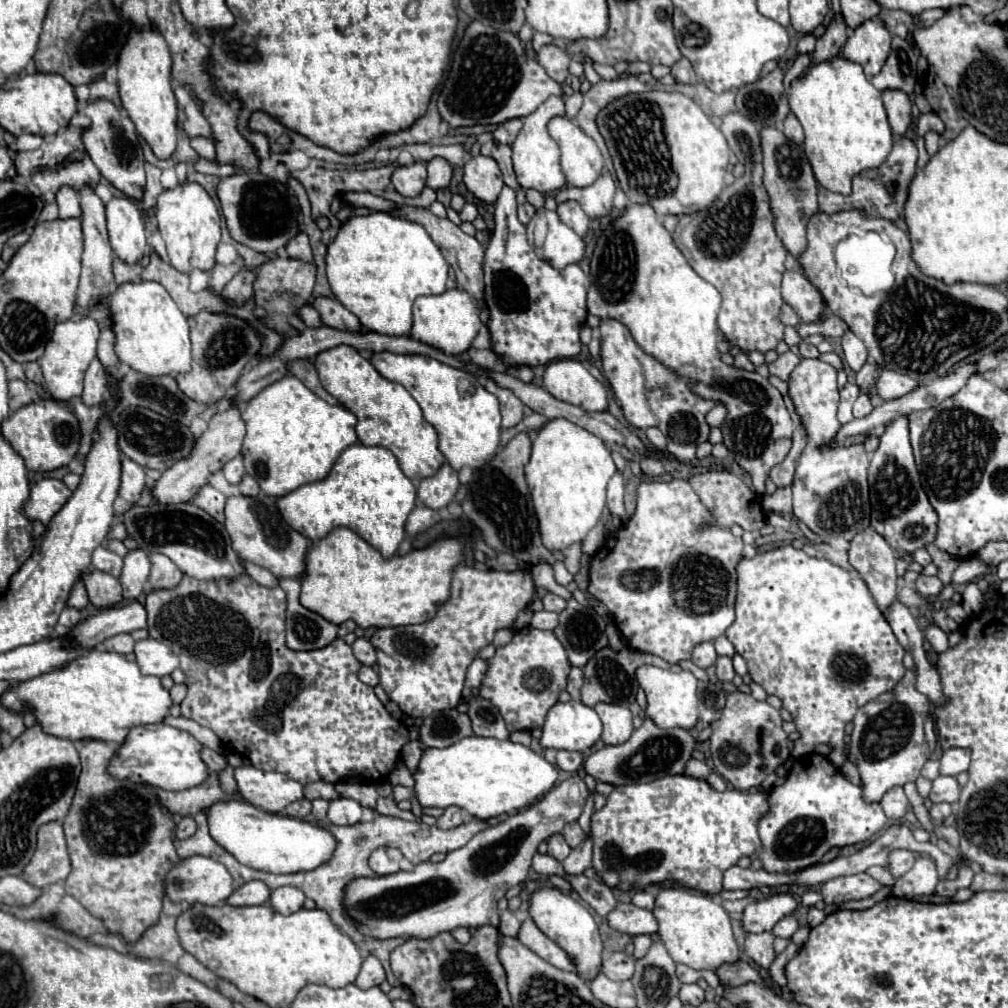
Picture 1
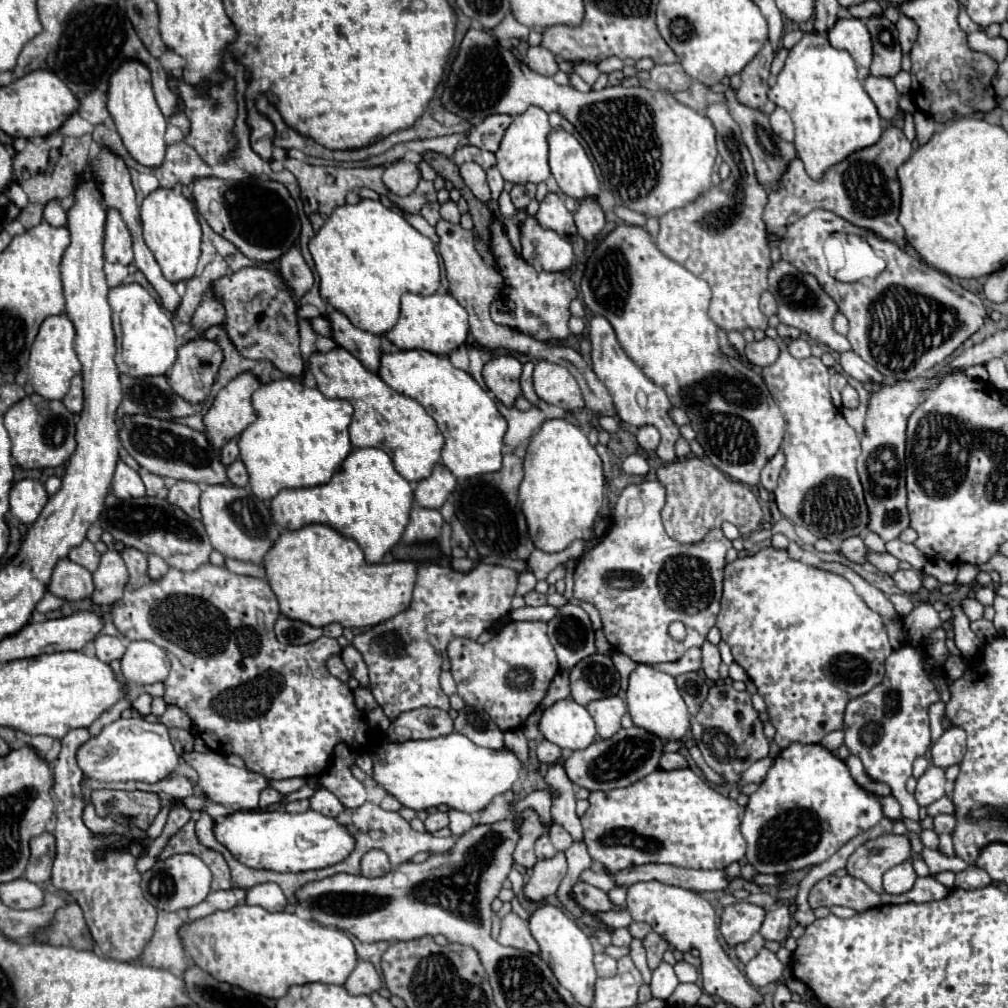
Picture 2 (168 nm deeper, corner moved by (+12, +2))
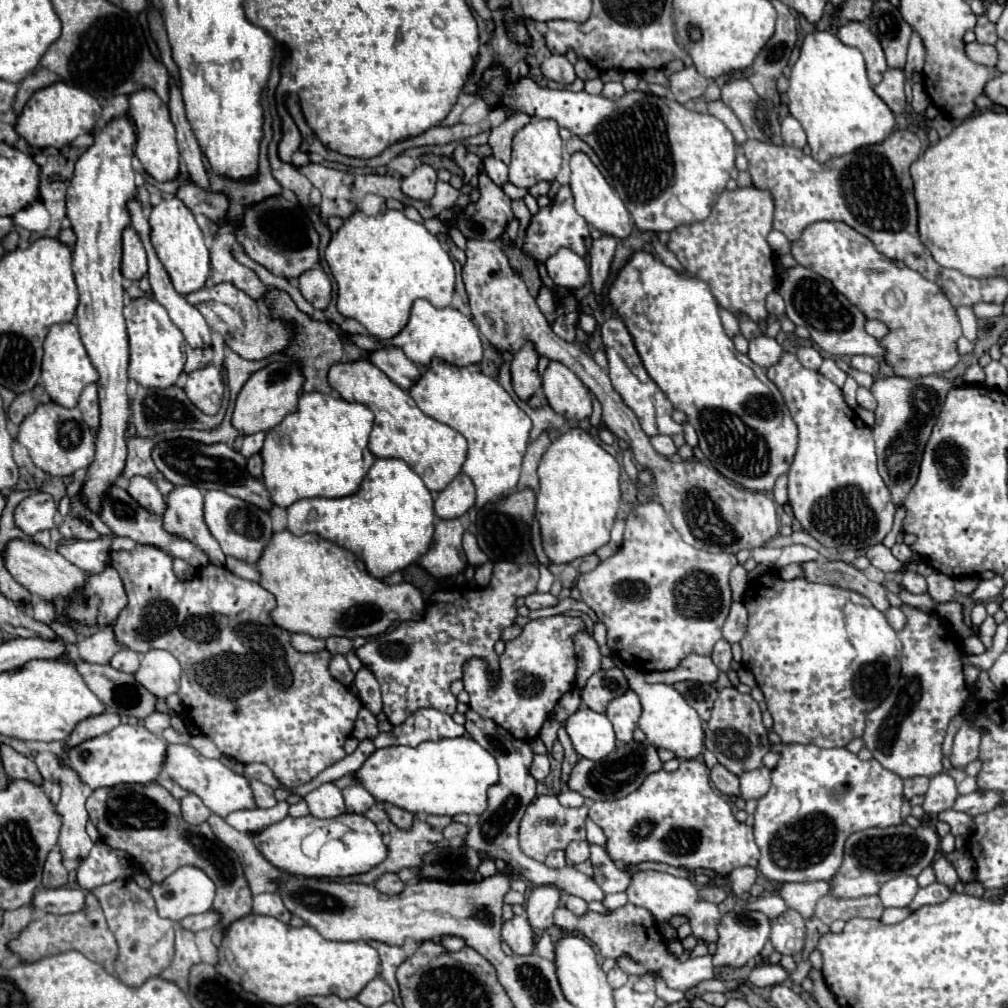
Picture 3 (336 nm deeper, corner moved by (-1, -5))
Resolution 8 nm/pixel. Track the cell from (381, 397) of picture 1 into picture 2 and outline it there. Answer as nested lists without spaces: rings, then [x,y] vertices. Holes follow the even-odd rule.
[[[335,347],[327,353],[313,353],[309,357],[309,369],[315,375],[317,381],[317,389],[329,397],[329,399],[345,399],[353,405],[355,413],[349,425],[349,437],[353,447],[371,447],[371,445],[379,445],[379,449],[387,449],[387,453],[391,453],[391,459],[395,461],[395,469],[399,469],[399,473],[403,473],[403,477],[407,477],[407,481],[417,483],[425,477],[431,475],[433,465],[439,461],[439,453],[443,447],[443,435],[437,429],[437,423],[425,413],[425,409],[411,397],[405,397],[401,393],[397,393],[395,389],[391,389],[377,373],[371,373],[369,369],[365,369],[361,365],[359,359],[355,359],[349,351],[345,351],[343,347]]]

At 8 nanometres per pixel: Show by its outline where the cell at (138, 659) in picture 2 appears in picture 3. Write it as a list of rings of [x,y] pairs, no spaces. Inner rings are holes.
[[[150,650],[142,656],[142,664],[134,674],[136,680],[158,698],[177,694],[182,686],[182,666],[166,650]]]

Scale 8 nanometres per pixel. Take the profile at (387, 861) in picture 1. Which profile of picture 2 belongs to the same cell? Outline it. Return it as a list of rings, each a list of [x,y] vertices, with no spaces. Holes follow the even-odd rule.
[[[379,849],[367,851],[361,859],[361,875],[365,877],[381,877],[385,873],[391,871],[391,863],[387,859],[387,855]]]

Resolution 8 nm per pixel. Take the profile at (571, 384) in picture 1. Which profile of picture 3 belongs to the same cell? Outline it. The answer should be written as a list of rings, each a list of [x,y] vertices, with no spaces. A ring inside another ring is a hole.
[[[552,360],[544,370],[542,390],[550,408],[568,420],[580,422],[592,414],[592,398],[588,388],[560,362]]]

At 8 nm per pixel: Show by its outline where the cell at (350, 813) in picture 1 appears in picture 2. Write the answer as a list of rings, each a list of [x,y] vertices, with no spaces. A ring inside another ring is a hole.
[[[317,789],[309,801],[311,801],[311,809],[317,813],[323,813],[325,817],[337,817],[339,813],[345,811],[343,803],[327,789]]]

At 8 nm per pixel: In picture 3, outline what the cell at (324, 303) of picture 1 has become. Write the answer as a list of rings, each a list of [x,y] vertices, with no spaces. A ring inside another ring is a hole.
[[[392,346],[370,352],[368,360],[374,366],[378,366],[394,384],[398,384],[404,390],[410,390],[416,384],[416,380],[420,380],[422,372],[424,372],[410,358],[406,358],[406,354],[402,350],[392,348]]]

